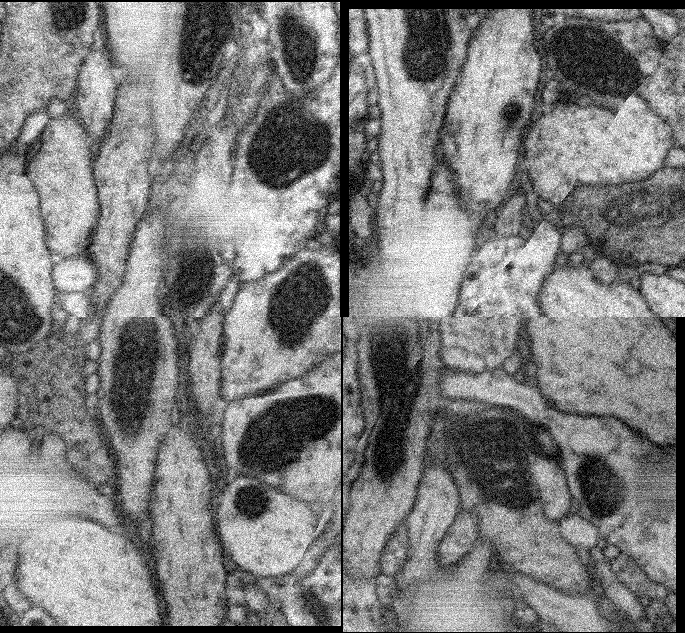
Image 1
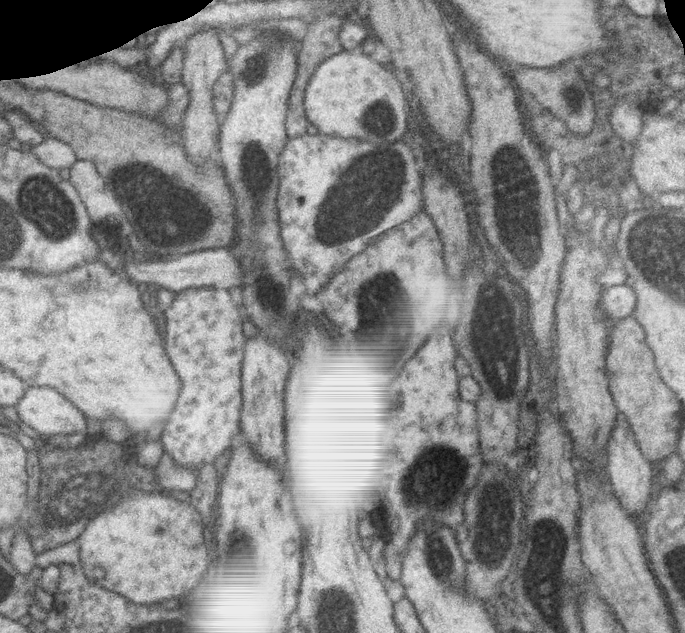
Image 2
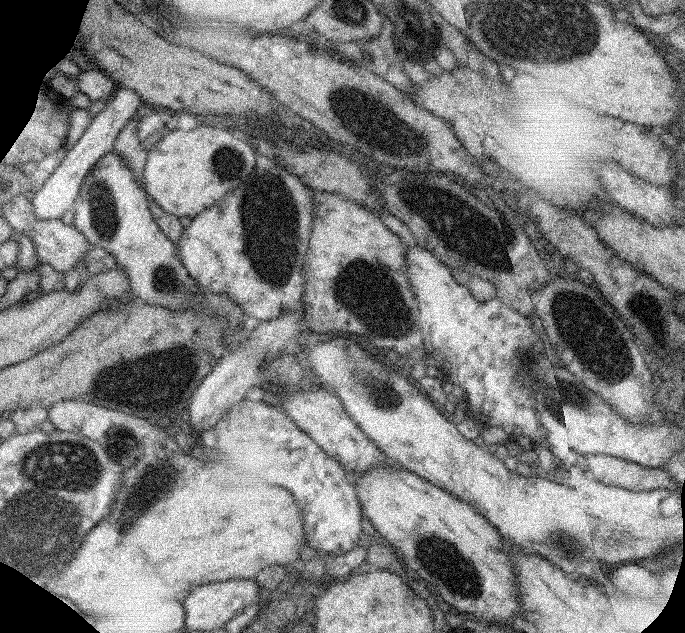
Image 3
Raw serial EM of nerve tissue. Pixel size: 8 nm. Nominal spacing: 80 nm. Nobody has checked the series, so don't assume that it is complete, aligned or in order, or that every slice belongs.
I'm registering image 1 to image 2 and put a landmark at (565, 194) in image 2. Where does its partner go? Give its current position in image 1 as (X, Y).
(86, 384)

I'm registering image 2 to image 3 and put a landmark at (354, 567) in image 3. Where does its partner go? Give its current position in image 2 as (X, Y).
(177, 488)

